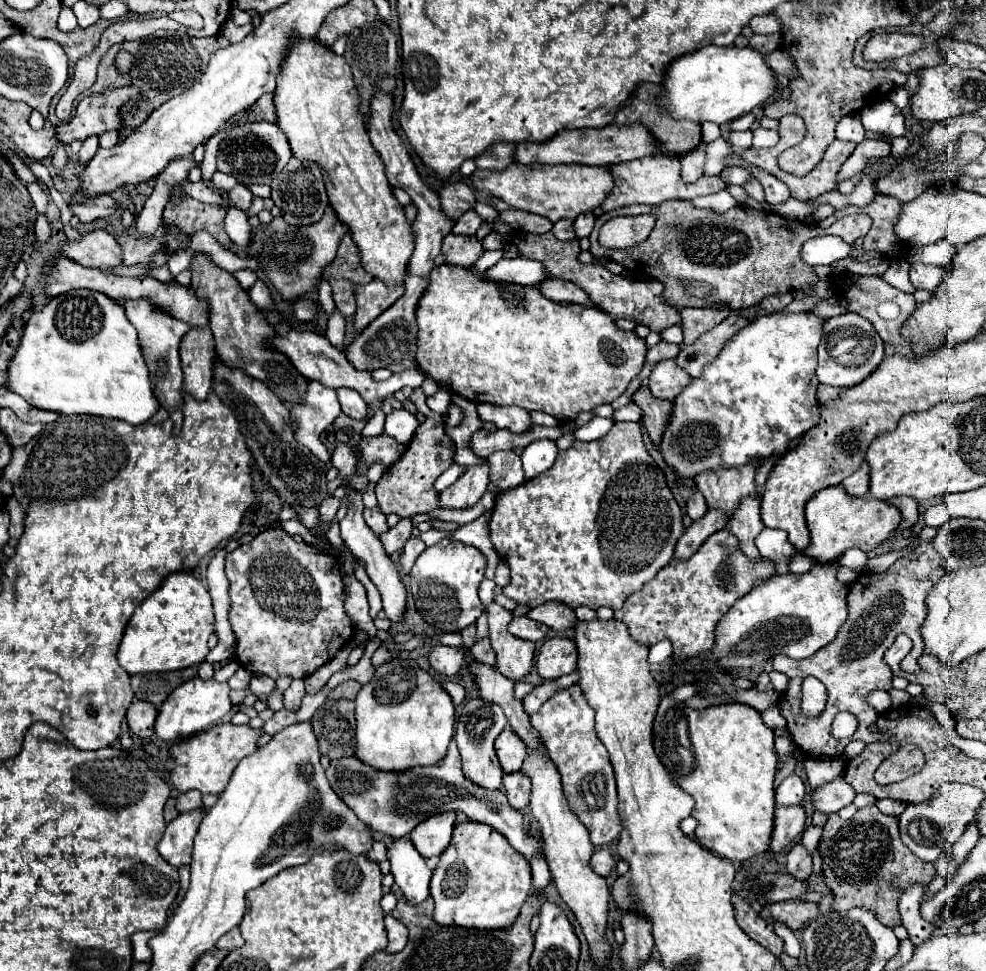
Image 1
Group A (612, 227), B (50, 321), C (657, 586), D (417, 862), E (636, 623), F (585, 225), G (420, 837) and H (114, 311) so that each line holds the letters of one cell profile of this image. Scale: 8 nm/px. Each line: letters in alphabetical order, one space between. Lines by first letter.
A
B H
C E
D
F
G

